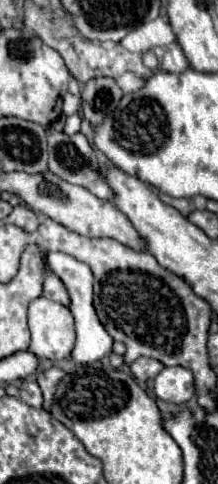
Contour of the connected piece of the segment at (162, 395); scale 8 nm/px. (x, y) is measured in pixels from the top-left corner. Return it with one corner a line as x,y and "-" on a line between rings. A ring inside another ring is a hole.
165,367
157,377
153,385
155,397
183,405
195,395
195,377
191,369
185,367

